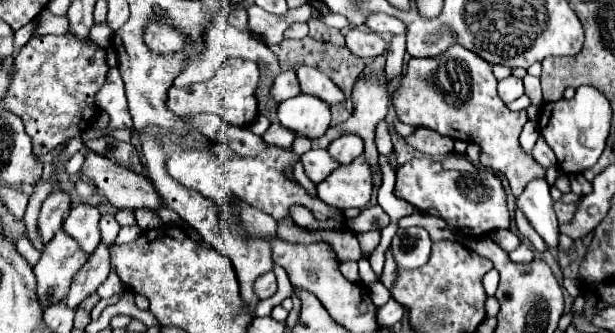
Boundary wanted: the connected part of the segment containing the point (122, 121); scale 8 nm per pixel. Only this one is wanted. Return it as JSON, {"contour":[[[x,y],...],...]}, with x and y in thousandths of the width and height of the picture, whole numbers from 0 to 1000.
{"contour":[[[184,201],[174,219],[167,261],[154,285],[154,309],[180,351],[180,381],[207,381],[213,387],[213,351],[207,333],[203,255],[193,213]]]}

